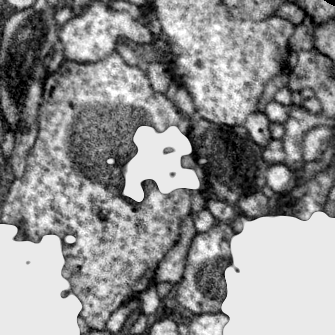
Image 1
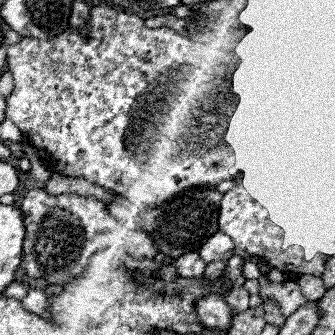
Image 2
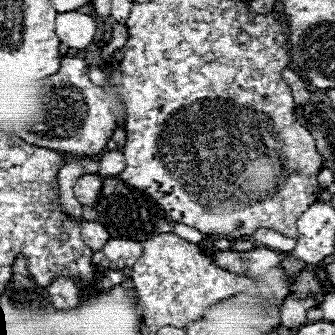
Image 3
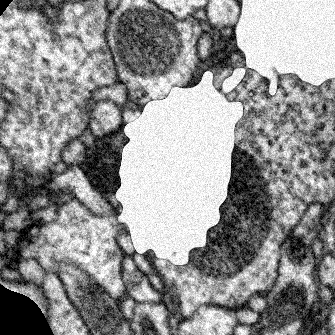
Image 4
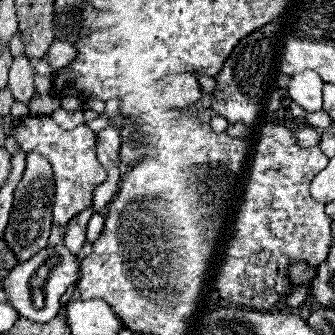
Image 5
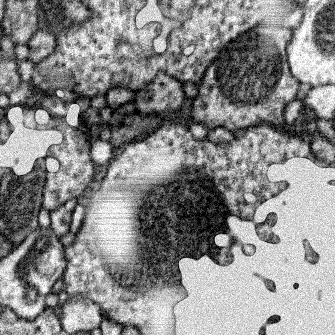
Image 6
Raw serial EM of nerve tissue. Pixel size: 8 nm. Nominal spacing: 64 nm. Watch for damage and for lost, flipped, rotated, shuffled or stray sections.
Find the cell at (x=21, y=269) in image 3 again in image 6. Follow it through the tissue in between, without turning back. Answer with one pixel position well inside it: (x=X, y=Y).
(x=60, y=9)

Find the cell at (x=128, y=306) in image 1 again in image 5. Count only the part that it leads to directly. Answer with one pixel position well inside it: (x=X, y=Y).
(x=329, y=144)

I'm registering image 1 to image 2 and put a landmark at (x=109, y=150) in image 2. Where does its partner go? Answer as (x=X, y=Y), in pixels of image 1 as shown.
(x=140, y=223)

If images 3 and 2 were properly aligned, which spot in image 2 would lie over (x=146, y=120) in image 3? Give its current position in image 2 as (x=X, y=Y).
(x=114, y=167)

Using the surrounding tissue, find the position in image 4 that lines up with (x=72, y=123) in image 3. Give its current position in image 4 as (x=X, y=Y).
(x=147, y=65)

